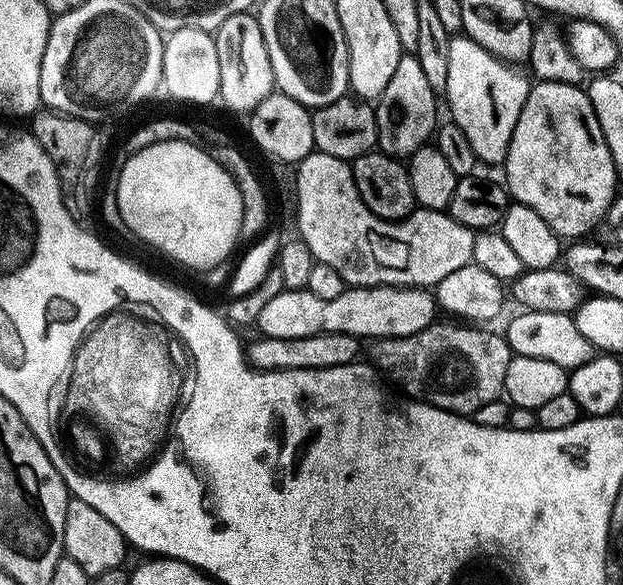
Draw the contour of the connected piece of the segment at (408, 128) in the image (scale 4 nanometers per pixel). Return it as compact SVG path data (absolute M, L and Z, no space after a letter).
M400 54L397 69L393 77L389 77L389 85L385 85L374 104L378 150L387 155L409 157L424 146L437 131L435 101L437 94L430 88L428 78L421 69L421 61L414 54Z

